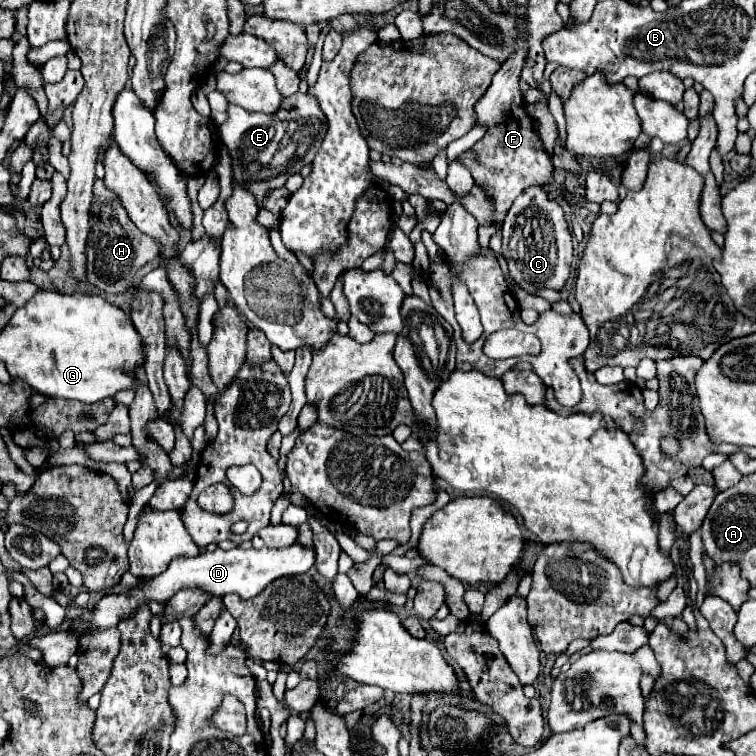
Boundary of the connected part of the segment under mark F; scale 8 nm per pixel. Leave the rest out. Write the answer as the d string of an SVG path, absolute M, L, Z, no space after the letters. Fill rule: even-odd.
M524 34L518 38L516 46L520 46L516 54L512 54L502 64L498 74L494 74L490 88L476 104L476 124L484 126L486 130L484 136L472 148L462 152L458 158L462 166L470 170L470 174L474 176L474 182L480 188L486 188L494 194L494 202L498 208L496 210L498 220L510 210L512 202L520 194L524 194L524 190L528 190L528 186L548 186L554 182L552 156L544 150L544 144L540 142L536 120L524 112L524 98L518 90L520 70L526 58ZM514 112L518 116L514 116Z

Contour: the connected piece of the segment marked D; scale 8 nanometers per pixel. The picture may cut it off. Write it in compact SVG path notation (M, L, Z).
M292 544L282 550L272 550L272 548L234 548L234 550L206 550L200 552L194 558L174 558L170 566L156 578L140 578L138 586L132 586L126 592L118 594L104 594L88 612L90 620L84 620L78 616L70 626L68 632L74 634L78 640L80 636L88 634L88 630L108 630L116 628L122 620L128 620L140 606L146 606L150 602L156 602L164 606L172 594L184 588L198 588L204 590L210 596L226 596L226 594L238 594L240 598L254 598L260 594L272 580L280 576L292 576L292 574L304 574L312 564L314 564L314 550L302 548L300 544Z

